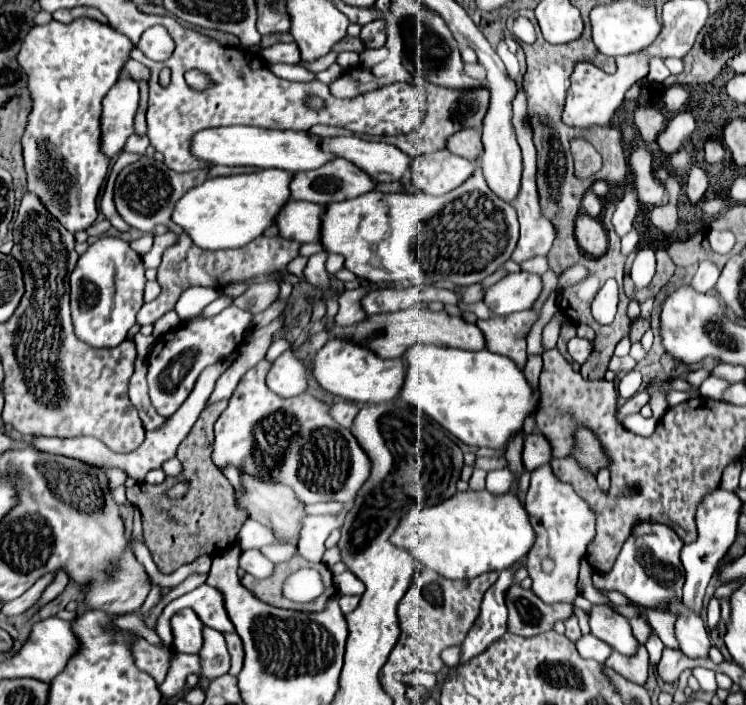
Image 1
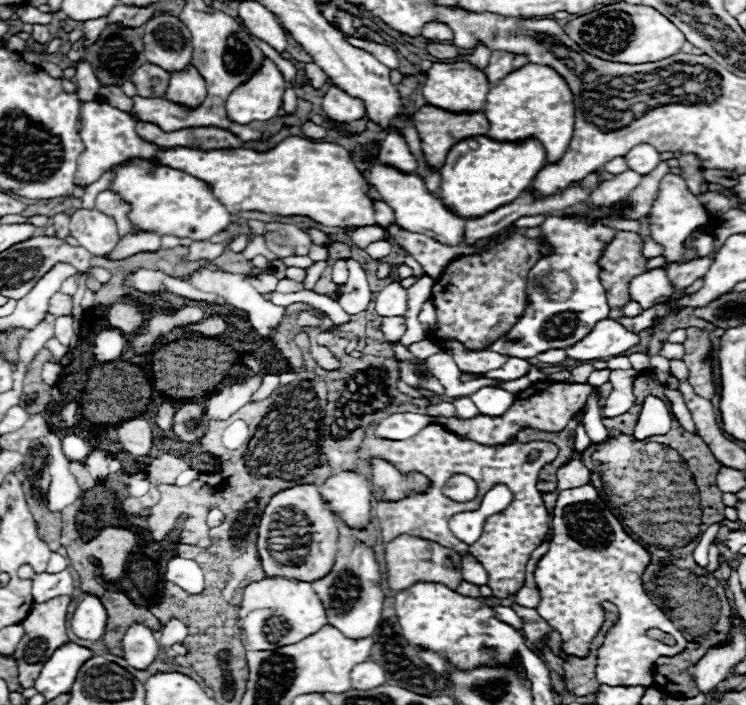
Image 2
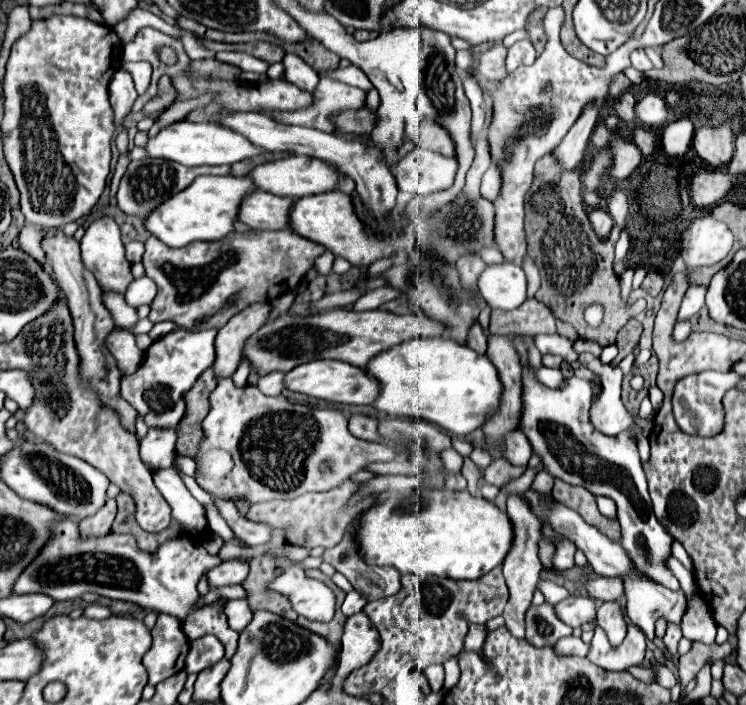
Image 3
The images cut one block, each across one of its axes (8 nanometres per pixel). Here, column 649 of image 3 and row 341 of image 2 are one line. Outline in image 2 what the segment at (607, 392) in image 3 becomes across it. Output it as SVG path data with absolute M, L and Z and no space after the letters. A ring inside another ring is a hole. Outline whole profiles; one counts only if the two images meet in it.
M446 340L442 348L454 358L454 362L458 364L462 372L484 374L484 372L500 368L510 358L487 350L472 352L466 350L456 340Z

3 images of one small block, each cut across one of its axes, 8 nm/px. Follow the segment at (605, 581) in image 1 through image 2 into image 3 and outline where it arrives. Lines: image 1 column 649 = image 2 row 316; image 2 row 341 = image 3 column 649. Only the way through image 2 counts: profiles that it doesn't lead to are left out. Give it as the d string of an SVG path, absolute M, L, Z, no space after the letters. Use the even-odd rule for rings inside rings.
M526 368L522 380L524 414L520 430L528 436L534 452L540 454L544 468L554 478L560 478L568 484L584 486L592 494L612 498L616 502L618 522L622 526L622 546L630 560L636 564L638 572L670 590L678 590L680 584L666 566L666 560L672 554L670 548L674 538L664 530L664 526L652 512L652 502L648 496L648 486L634 438L628 432L606 436L590 424L590 382L572 376L566 380L564 388L552 390L536 382L536 378Z

